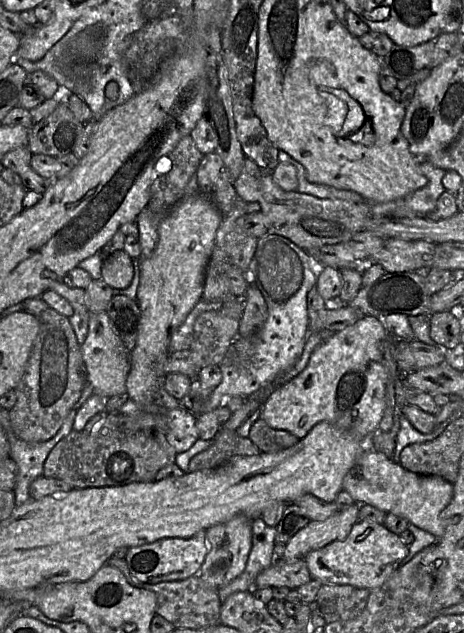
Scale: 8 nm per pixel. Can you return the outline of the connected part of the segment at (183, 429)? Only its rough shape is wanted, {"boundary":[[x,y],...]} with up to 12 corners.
{"boundary":[[164,410],[165,439],[176,453],[198,440],[197,417]]}

